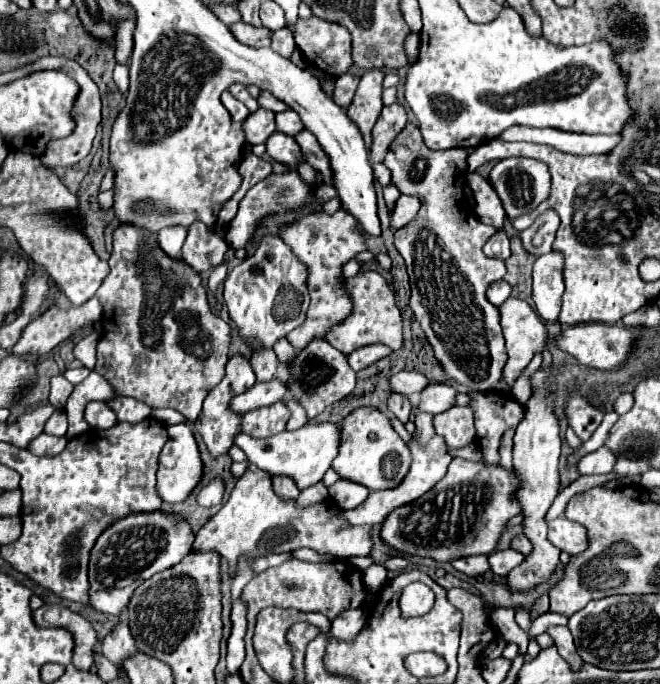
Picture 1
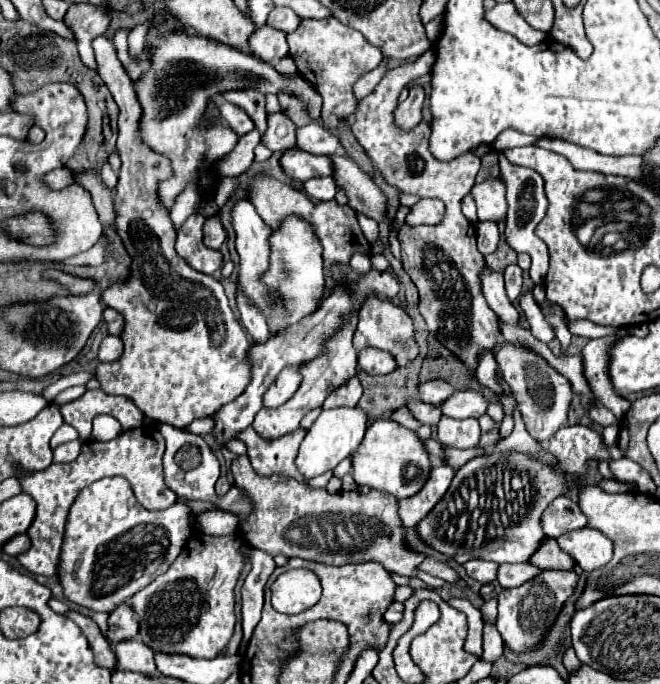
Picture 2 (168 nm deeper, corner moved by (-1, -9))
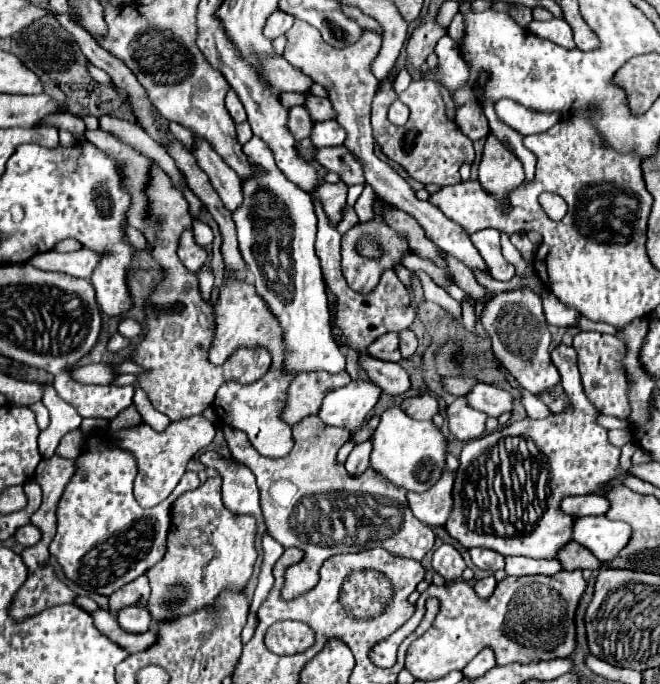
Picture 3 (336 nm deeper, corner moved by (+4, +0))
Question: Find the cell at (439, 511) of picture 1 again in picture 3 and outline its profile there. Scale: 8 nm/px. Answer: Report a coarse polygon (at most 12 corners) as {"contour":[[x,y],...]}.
{"contour":[[575,350],[569,408],[467,442],[445,528],[465,548],[555,558],[565,496],[627,476]]}

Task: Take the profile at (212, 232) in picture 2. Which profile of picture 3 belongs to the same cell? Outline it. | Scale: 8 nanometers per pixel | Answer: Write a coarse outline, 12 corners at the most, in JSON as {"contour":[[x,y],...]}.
{"contour":[[193,220],[193,236],[199,246],[213,242],[213,232],[201,220]]}

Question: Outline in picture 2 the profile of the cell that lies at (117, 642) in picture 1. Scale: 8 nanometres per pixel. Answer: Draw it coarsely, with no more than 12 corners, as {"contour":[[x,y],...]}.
{"contour":[[126,603],[110,613],[106,639],[112,647],[134,639],[138,623]]}

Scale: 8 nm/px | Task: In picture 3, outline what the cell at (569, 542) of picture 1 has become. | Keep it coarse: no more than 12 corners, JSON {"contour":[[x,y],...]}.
{"contour":[[583,516],[573,540],[601,562],[629,544],[631,526],[607,516]]}

